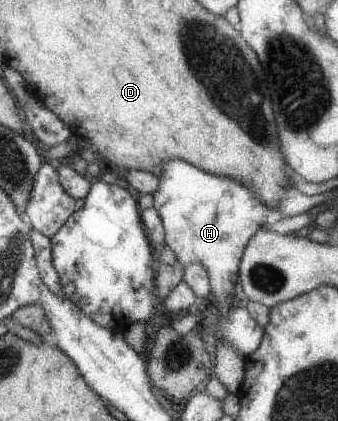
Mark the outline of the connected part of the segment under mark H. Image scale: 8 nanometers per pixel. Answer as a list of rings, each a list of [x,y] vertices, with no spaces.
[[[167,160],[163,164],[163,170],[161,170],[158,180],[157,190],[152,194],[152,207],[157,210],[161,224],[163,224],[165,234],[163,243],[173,252],[176,261],[181,266],[195,263],[201,264],[205,268],[210,292],[215,296],[218,316],[223,316],[231,308],[231,305],[241,302],[237,293],[239,260],[249,238],[261,229],[261,224],[271,218],[267,212],[267,206],[261,202],[258,196],[253,196],[251,190],[247,186],[243,186],[241,182],[203,172],[181,160]]]

